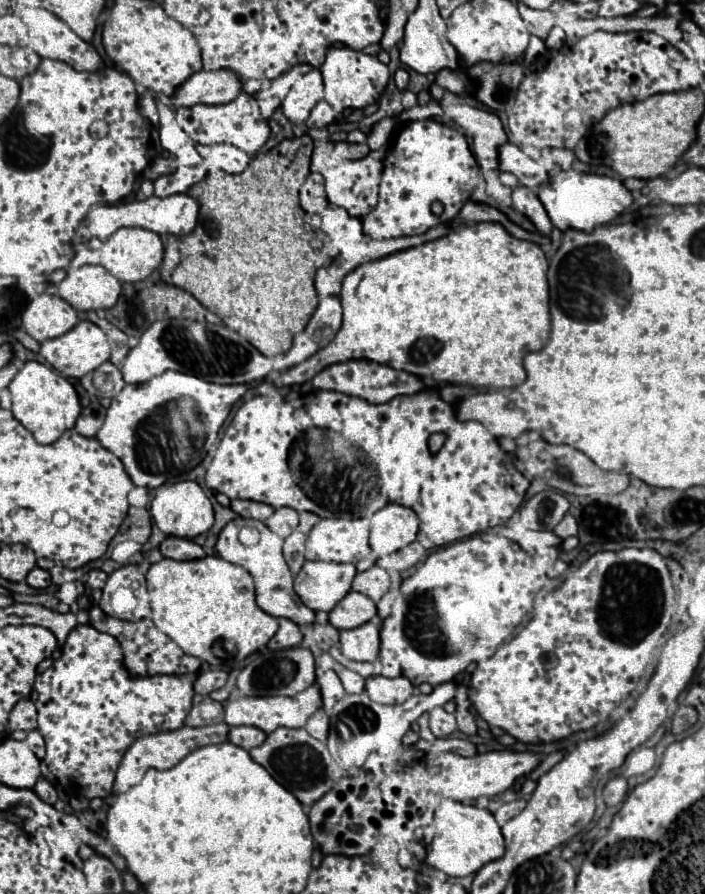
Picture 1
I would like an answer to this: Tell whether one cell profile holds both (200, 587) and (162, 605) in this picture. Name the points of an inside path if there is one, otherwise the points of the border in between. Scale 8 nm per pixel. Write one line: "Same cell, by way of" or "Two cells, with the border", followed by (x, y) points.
Same cell, by way of (185, 580), (167, 593)

